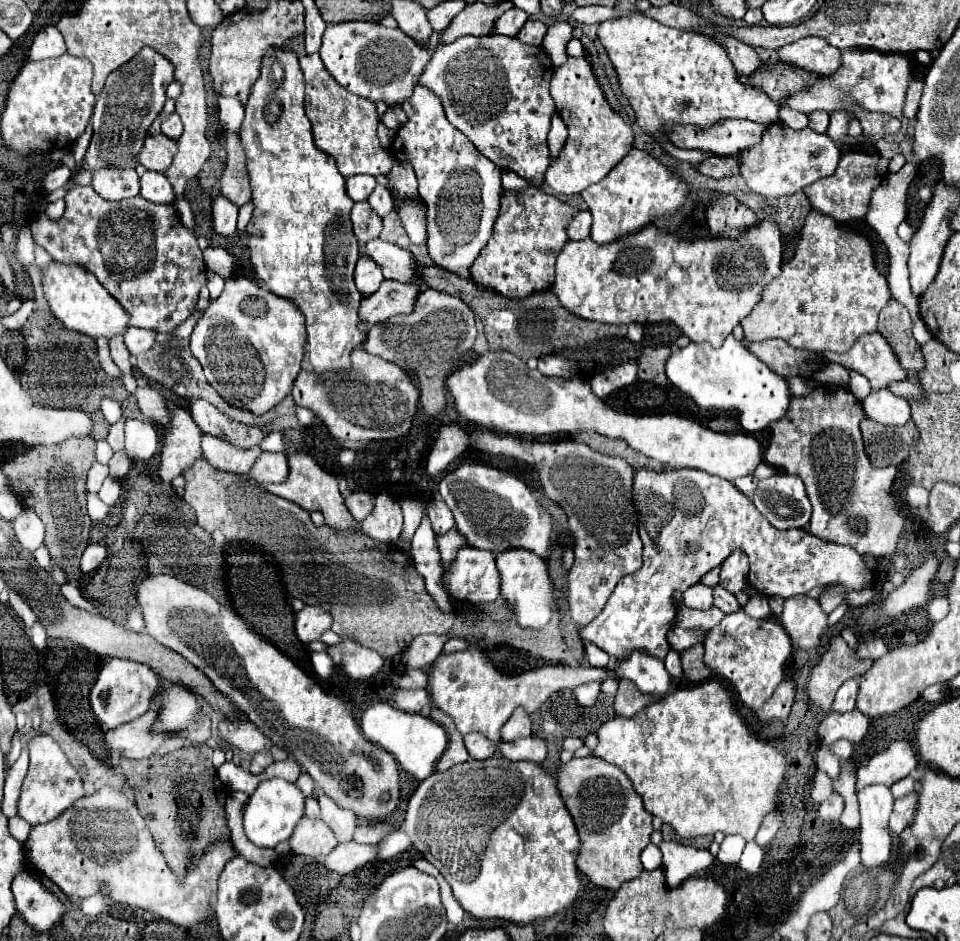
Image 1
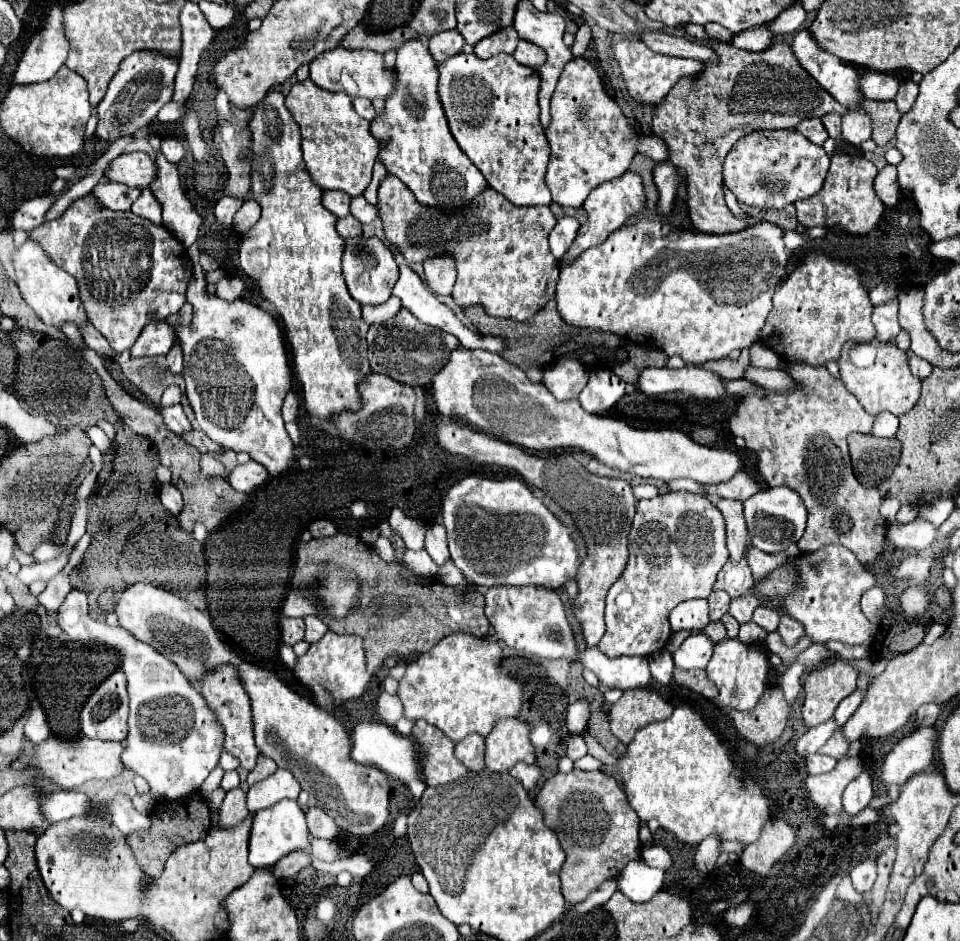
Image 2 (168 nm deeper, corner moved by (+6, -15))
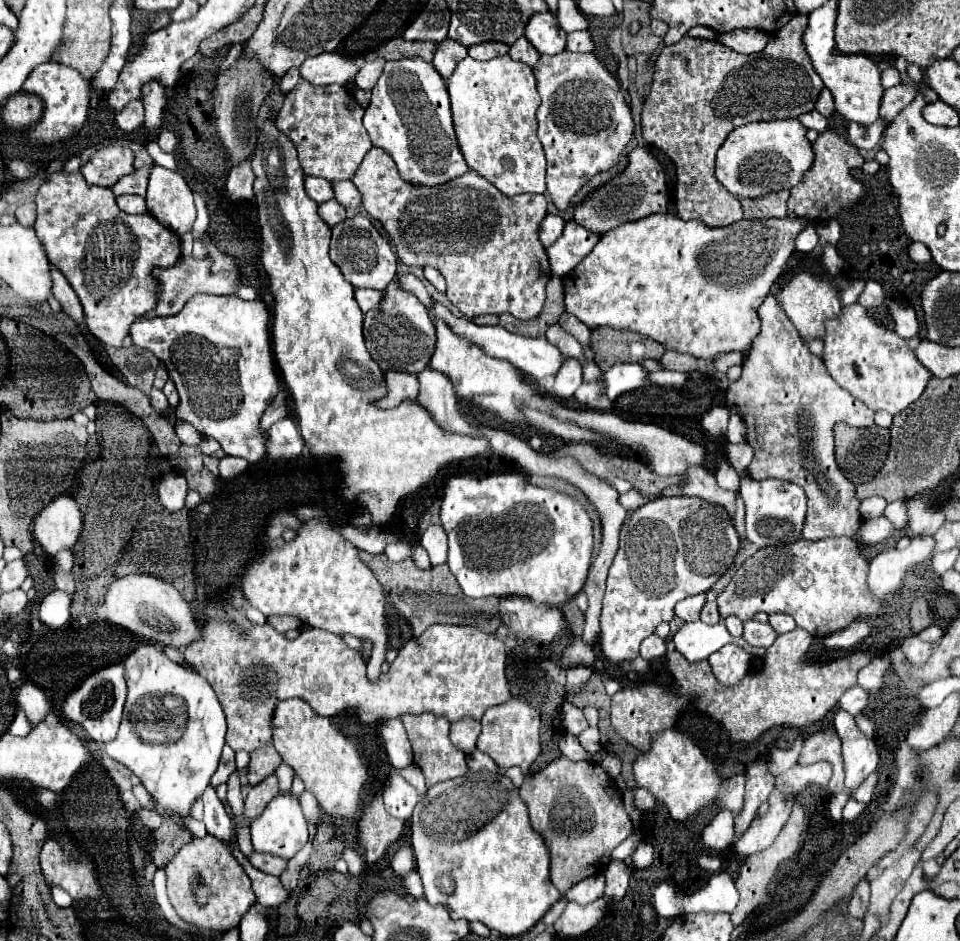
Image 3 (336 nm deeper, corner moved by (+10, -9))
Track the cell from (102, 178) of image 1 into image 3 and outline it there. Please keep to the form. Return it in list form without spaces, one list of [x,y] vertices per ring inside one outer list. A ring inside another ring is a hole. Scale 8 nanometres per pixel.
[[[151,166],[139,168],[139,170],[135,170],[133,174],[121,178],[119,182],[115,182],[115,184],[111,186],[113,194],[115,194],[115,196],[123,196],[123,194],[139,194],[139,196],[145,196],[149,170],[151,170]]]

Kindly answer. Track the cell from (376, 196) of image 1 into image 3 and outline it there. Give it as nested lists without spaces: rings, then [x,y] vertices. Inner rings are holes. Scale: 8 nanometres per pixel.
[[[351,180],[335,182],[333,184],[333,190],[335,190],[335,200],[345,210],[359,210],[361,208],[361,192],[357,190],[357,186],[353,186]]]

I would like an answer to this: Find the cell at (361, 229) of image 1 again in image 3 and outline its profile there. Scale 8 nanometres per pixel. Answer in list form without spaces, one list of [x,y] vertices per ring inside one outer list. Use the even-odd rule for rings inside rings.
[[[329,200],[325,204],[319,206],[319,216],[329,224],[329,226],[337,226],[341,224],[347,216],[345,216],[345,208],[337,202],[337,200]]]

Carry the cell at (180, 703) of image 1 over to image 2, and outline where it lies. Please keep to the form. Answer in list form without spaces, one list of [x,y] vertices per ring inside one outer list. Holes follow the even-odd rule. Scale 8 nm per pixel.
[[[71,590],[57,612],[57,622],[69,640],[95,638],[97,644],[107,644],[123,654],[123,670],[129,695],[129,734],[121,762],[125,768],[143,776],[155,798],[177,800],[199,790],[209,772],[219,764],[223,752],[223,728],[209,708],[205,696],[191,686],[179,668],[149,644],[133,640],[123,628],[107,628],[89,616],[87,596],[81,590]]]

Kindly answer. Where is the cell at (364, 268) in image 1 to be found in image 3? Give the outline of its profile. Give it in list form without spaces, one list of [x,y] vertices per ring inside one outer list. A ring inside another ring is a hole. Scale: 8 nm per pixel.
[[[359,214],[355,218],[347,218],[345,222],[333,226],[333,236],[331,236],[331,260],[339,266],[343,272],[345,280],[353,288],[373,288],[373,290],[385,290],[389,282],[395,280],[397,272],[397,256],[393,254],[393,248],[377,228],[375,222],[369,220],[367,216]]]

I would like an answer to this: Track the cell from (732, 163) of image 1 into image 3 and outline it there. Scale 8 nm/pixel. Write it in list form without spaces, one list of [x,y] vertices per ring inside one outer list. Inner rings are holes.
[[[635,148],[629,154],[629,166],[621,176],[617,176],[607,186],[599,188],[591,196],[585,198],[581,206],[575,208],[575,222],[581,222],[581,226],[605,234],[629,220],[639,220],[649,214],[665,212],[667,210],[667,184],[665,184],[665,172],[657,158],[647,152],[645,148]]]

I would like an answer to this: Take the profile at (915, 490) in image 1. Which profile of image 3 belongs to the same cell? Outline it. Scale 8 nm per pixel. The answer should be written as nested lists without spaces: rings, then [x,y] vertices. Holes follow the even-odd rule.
[[[891,502],[885,508],[885,516],[893,522],[895,528],[903,528],[907,522],[907,514],[905,514],[905,502]]]

